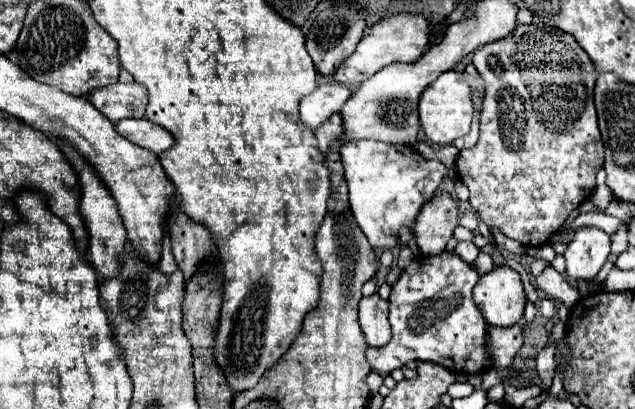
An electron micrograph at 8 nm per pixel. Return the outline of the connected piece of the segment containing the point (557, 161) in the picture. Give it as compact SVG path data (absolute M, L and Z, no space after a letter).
M534 22L528 26L516 26L506 38L478 48L472 56L472 64L476 66L476 70L484 78L486 96L484 96L484 106L482 106L482 116L480 116L480 140L474 148L460 152L460 156L456 160L458 176L462 176L462 182L468 186L470 204L478 212L480 220L486 226L500 228L508 238L518 240L524 246L542 246L550 240L552 234L556 234L560 230L560 226L566 222L568 214L592 196L592 192L596 188L596 172L604 164L604 144L600 138L596 110L594 110L594 82L596 82L598 72L596 72L592 60L588 58L588 54L584 52L584 48L580 48L580 44L570 34L560 32L558 28L546 26L542 22Z

